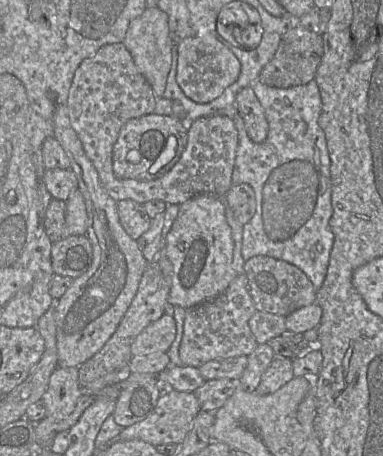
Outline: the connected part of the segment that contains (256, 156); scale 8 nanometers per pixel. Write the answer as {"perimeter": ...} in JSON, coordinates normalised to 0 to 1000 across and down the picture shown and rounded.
{"perimeter":[[[820,175],[796,186],[768,189],[744,195],[697,189],[676,178],[666,178],[650,191],[655,191],[655,195],[661,197],[689,243],[692,257],[700,268],[700,296],[692,309],[687,309],[684,314],[661,311],[642,289],[632,257],[624,252],[624,248],[614,252],[608,265],[614,270],[614,279],[621,292],[621,318],[616,327],[616,342],[603,397],[608,406],[640,401],[655,408],[666,423],[668,436],[666,469],[650,487],[634,493],[634,524],[629,550],[632,566],[637,572],[645,572],[655,564],[684,559],[747,572],[789,592],[809,612],[822,636],[828,638],[841,627],[849,614],[862,555],[872,533],[872,515],[859,496],[859,485],[869,467],[864,447],[862,346],[854,329],[854,314],[846,289],[830,272],[830,259],[841,239],[833,193]]]}

